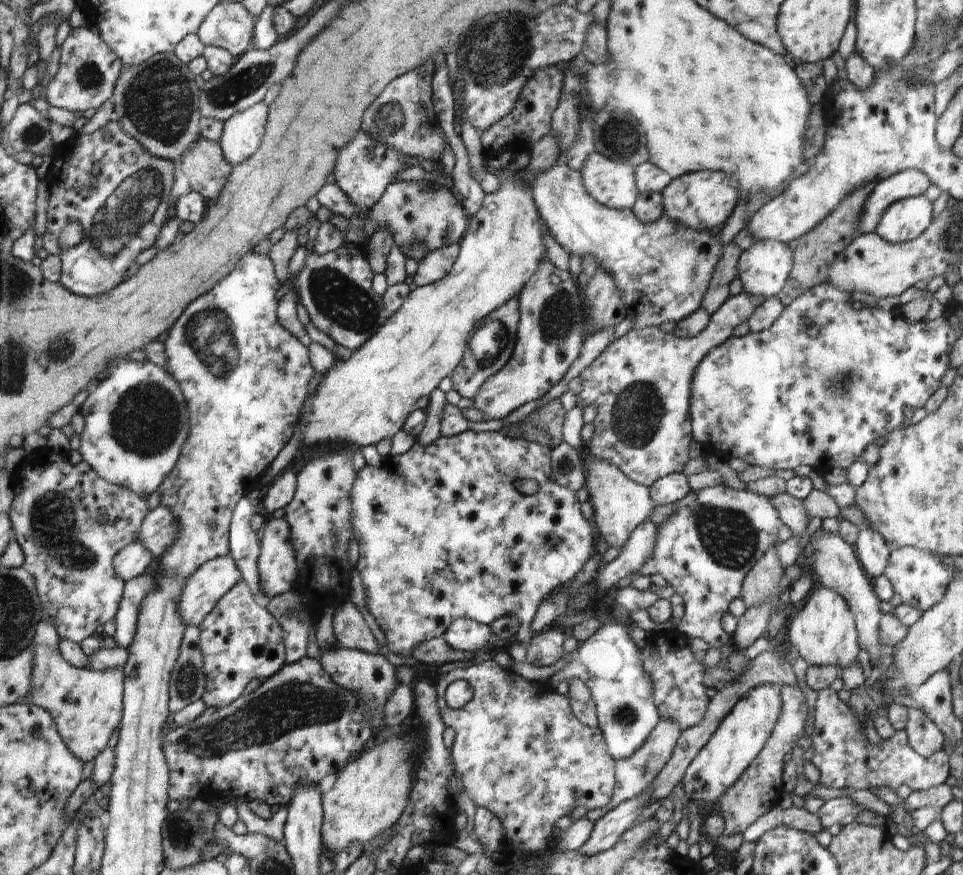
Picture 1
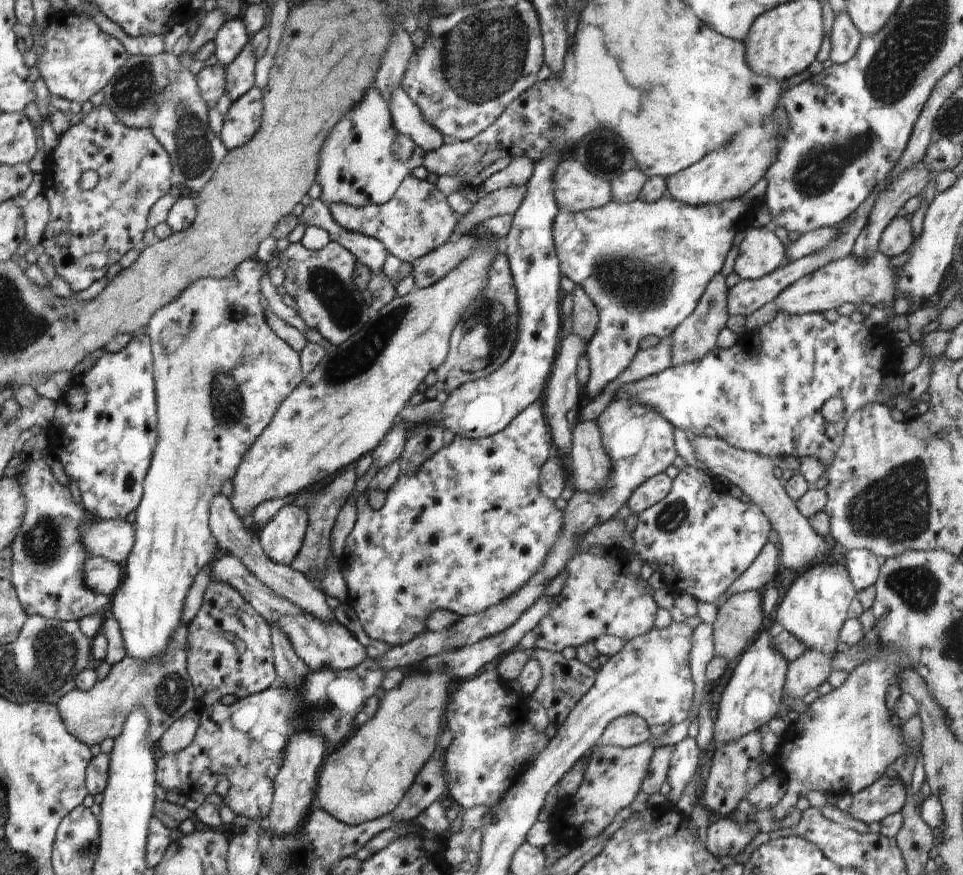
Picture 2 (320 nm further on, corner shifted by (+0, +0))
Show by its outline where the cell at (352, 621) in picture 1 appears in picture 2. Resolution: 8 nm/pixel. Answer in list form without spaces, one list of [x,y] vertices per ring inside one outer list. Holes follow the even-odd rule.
[[[221,492],[215,496],[210,506],[209,526],[214,540],[218,542],[220,548],[224,548],[231,555],[239,557],[247,565],[248,570],[255,573],[255,578],[263,581],[272,591],[279,593],[287,601],[297,604],[301,609],[304,609],[304,612],[320,617],[320,620],[324,622],[330,622],[332,619],[335,619],[334,610],[328,607],[325,594],[319,591],[311,580],[306,580],[301,572],[294,572],[291,565],[275,563],[264,554],[258,536],[251,528],[244,527],[242,519],[235,513],[230,499]]]

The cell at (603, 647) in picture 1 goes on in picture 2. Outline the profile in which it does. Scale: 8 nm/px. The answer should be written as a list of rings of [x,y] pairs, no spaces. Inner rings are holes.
[[[629,714],[611,720],[600,735],[598,745],[632,748],[648,742],[650,738],[647,722],[638,715]]]

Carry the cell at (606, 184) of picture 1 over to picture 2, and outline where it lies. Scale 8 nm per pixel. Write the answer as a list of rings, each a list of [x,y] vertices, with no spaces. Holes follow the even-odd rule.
[[[574,157],[556,165],[553,187],[559,208],[573,213],[603,207],[612,196],[609,181],[588,172]]]

